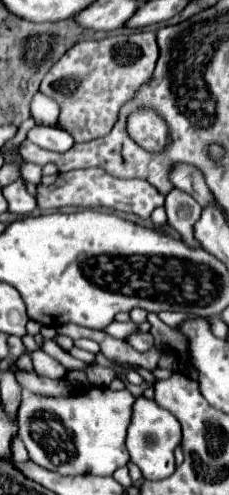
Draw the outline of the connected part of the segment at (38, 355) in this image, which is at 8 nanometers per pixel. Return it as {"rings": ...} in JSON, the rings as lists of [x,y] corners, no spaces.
{"rings":[[[42,350],[32,352],[30,358],[32,358],[32,362],[34,362],[34,372],[36,372],[36,374],[50,376],[50,378],[54,378],[54,380],[62,380],[62,378],[64,378],[66,368],[64,368],[58,360],[54,360],[54,358],[50,358],[48,354],[44,354]]]}

